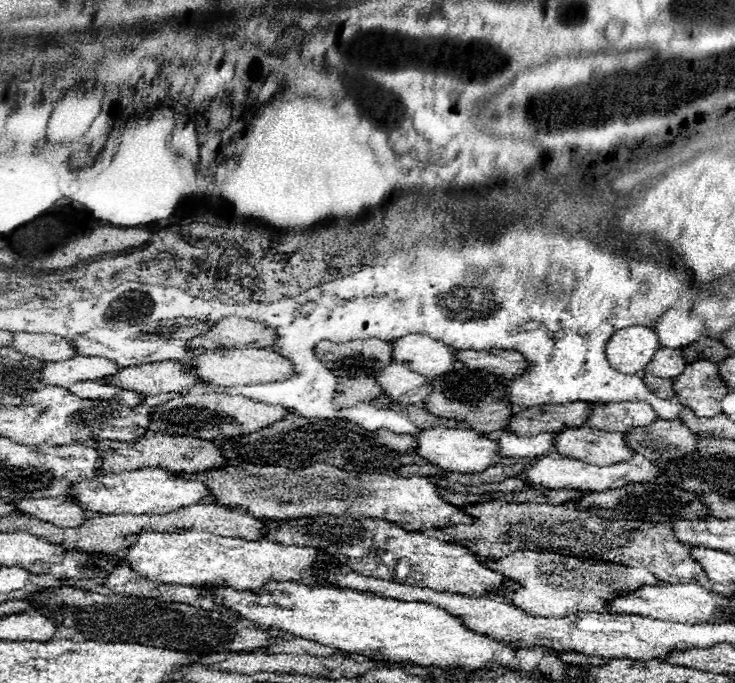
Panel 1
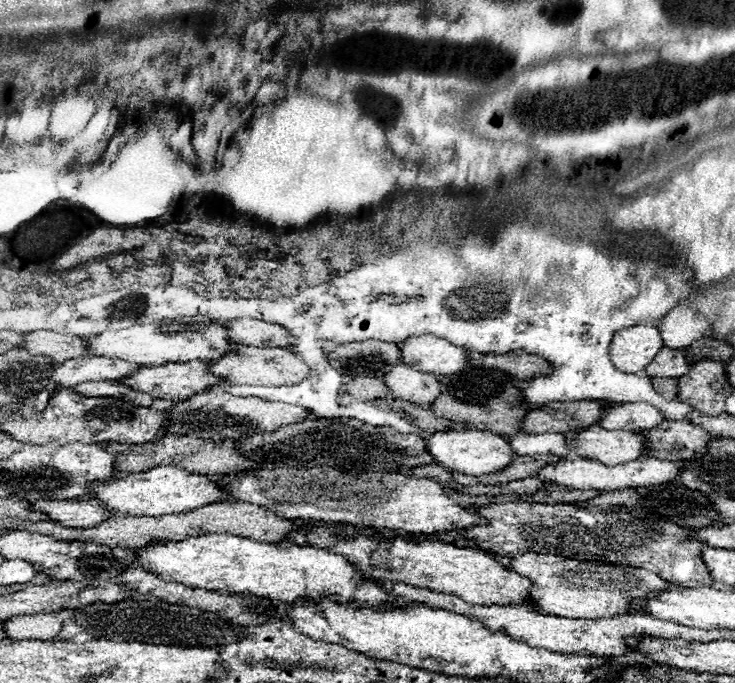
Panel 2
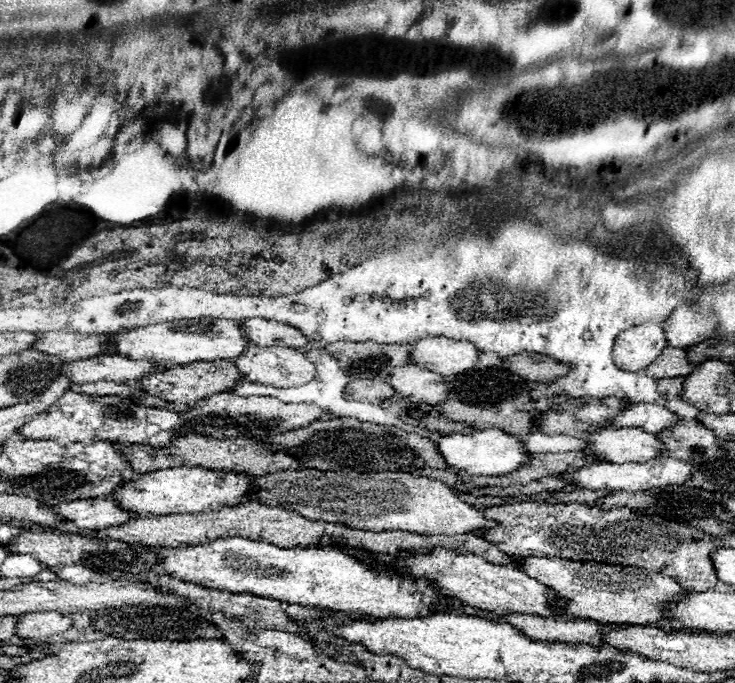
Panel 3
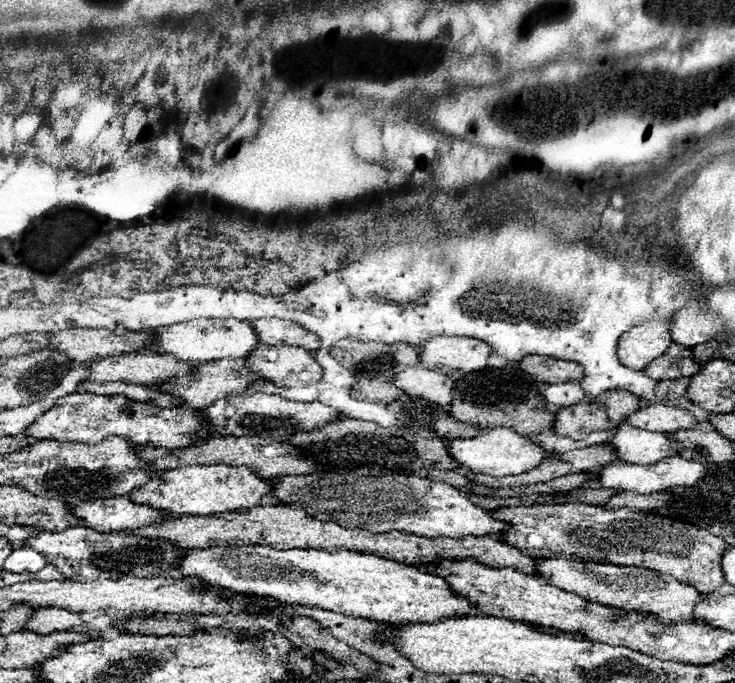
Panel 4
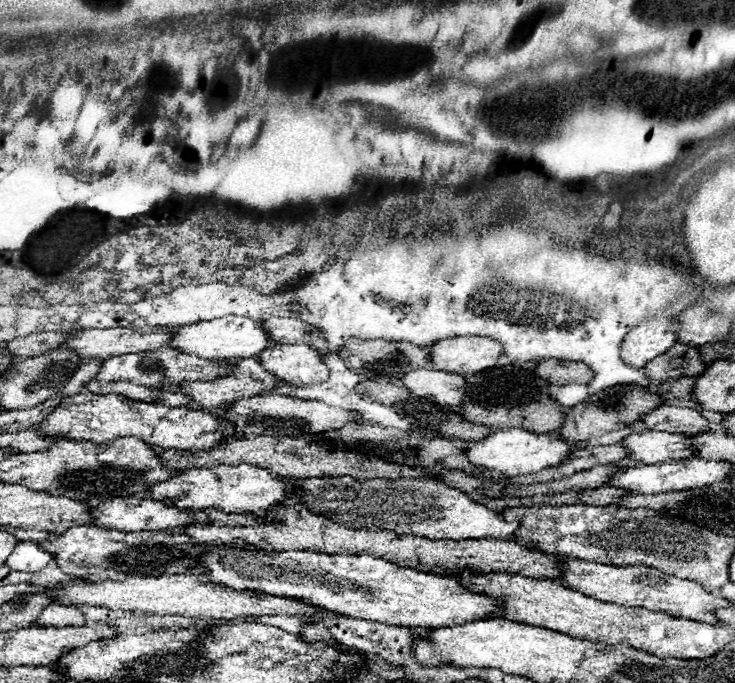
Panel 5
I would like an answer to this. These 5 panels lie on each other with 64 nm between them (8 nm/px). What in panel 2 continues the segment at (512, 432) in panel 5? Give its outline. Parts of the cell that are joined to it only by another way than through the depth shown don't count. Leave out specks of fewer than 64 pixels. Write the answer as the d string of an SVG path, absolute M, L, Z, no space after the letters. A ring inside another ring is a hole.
M450 430L450 432L434 432L424 438L426 450L434 456L438 466L448 468L450 472L462 472L468 476L482 476L488 472L502 470L514 460L514 454L510 450L510 444L492 432L480 432L480 430Z

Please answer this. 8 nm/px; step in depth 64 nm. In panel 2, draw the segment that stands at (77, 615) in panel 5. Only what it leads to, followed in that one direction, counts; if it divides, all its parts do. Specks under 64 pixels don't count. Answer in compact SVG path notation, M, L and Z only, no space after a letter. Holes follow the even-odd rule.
M24 614L4 620L4 632L13 640L51 640L60 628L62 622L54 614Z

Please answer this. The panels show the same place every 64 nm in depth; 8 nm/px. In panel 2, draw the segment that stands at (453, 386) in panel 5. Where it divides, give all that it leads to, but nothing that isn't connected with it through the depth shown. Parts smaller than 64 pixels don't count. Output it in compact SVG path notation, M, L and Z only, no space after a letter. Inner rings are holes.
M398 364L390 372L386 372L384 384L394 394L396 400L406 400L414 404L432 402L440 390L434 374L412 370L406 364Z

